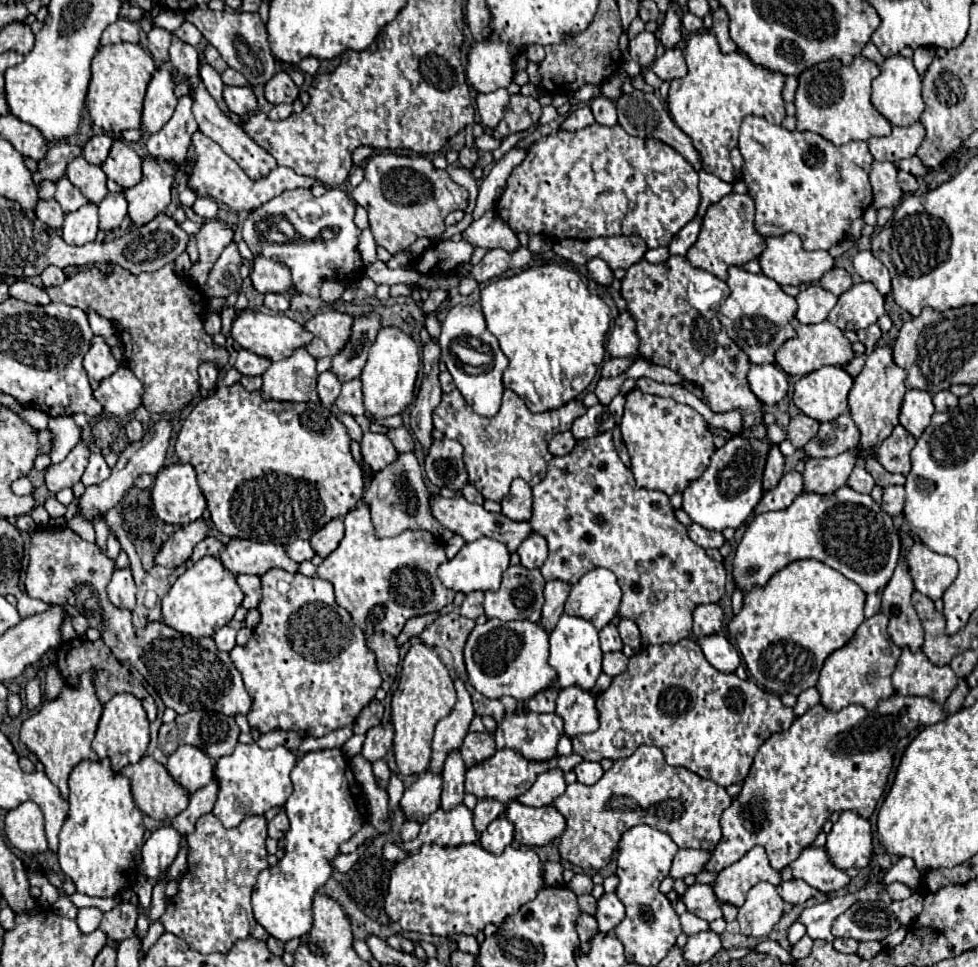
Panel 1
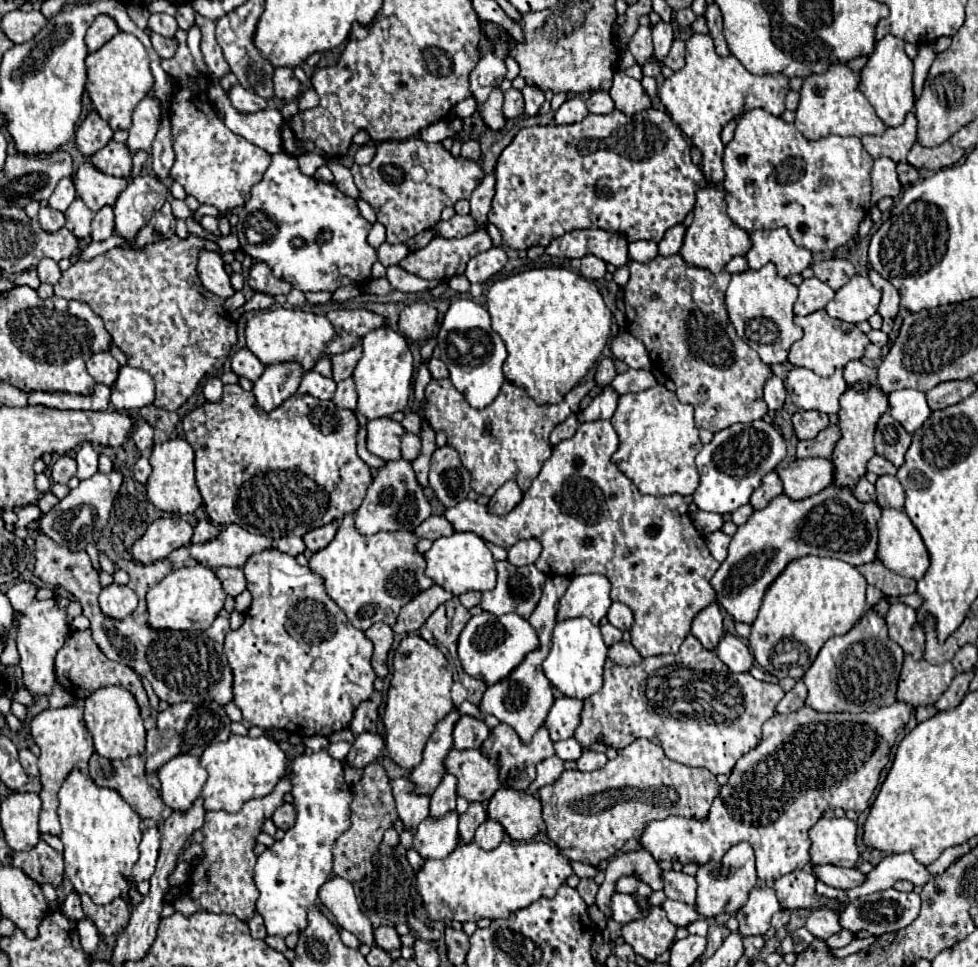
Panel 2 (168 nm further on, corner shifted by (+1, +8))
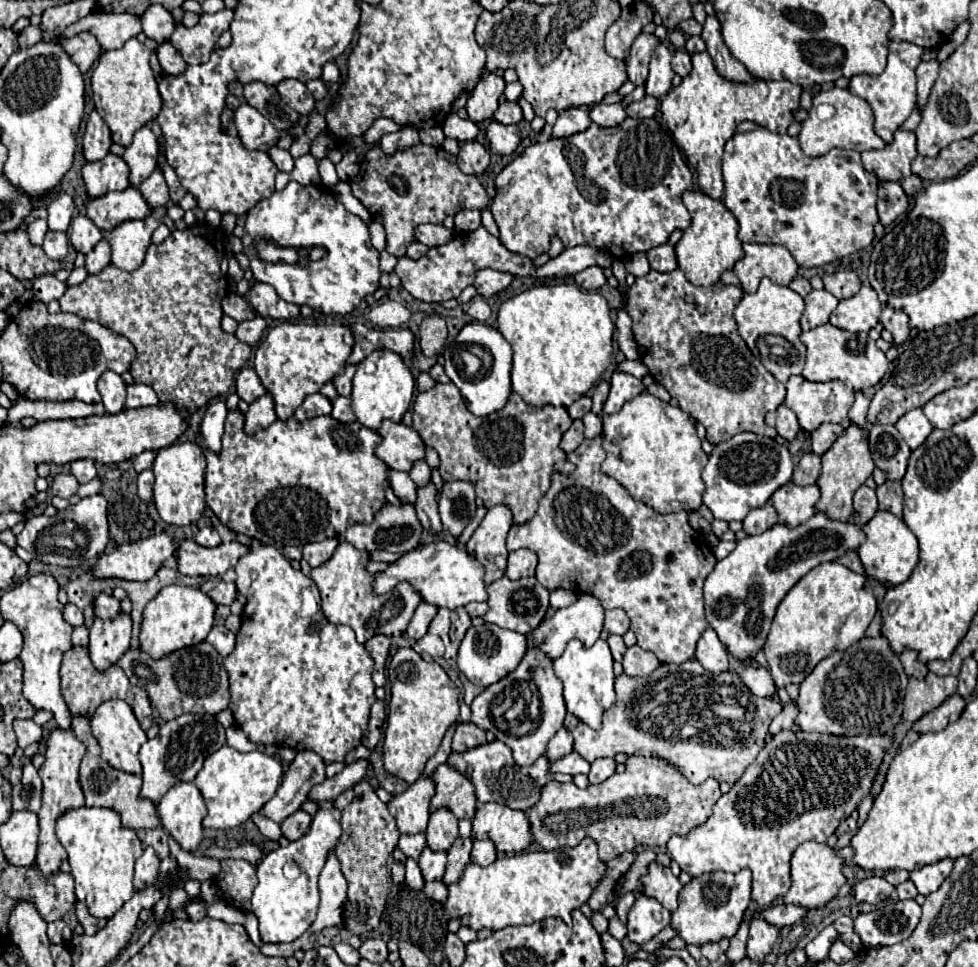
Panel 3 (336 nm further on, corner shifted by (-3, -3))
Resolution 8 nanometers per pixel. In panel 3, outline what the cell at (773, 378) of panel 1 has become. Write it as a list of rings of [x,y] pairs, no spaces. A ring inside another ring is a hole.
[[[784,403],[776,407],[776,431],[784,437],[784,439],[794,439],[796,433],[800,431],[800,425],[798,425],[798,419],[794,415],[792,409],[788,409]]]

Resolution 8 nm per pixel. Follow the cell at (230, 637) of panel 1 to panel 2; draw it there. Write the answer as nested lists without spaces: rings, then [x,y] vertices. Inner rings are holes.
[[[218,616],[214,622],[212,622],[212,626],[206,630],[206,634],[208,634],[208,638],[212,638],[214,642],[224,642],[224,636],[228,634],[228,630],[230,630],[230,624],[228,624],[228,618],[226,616]]]

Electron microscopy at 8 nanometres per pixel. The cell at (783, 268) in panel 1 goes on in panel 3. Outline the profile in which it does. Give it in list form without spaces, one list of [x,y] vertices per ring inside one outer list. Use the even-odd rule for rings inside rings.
[[[744,243],[744,253],[744,259],[734,265],[734,273],[746,293],[756,293],[762,277],[770,277],[778,285],[790,285],[800,269],[784,245]]]

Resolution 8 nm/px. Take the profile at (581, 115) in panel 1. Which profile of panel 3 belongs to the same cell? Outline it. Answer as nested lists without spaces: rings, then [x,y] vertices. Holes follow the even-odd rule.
[[[572,107],[572,109],[566,109],[560,113],[558,121],[554,123],[554,131],[552,131],[552,137],[570,137],[574,133],[580,133],[580,131],[586,131],[590,127],[590,117],[584,109],[580,107]]]

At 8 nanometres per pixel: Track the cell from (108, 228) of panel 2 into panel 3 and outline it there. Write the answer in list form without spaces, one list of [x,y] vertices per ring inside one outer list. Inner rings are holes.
[[[104,237],[86,255],[86,269],[88,269],[88,273],[100,273],[110,263],[110,255],[112,255],[112,249],[108,245],[108,239]]]

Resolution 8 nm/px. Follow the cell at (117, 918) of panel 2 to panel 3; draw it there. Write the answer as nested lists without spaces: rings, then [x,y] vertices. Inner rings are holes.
[[[76,903],[76,917],[78,917],[78,923],[84,927],[84,933],[86,935],[94,935],[96,931],[100,931],[108,921],[106,919],[96,919],[88,913],[86,905],[84,903]]]

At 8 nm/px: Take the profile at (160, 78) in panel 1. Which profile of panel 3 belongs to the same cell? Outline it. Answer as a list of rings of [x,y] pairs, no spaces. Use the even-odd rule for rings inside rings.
[[[144,125],[134,133],[132,145],[122,155],[130,167],[132,187],[138,187],[156,169],[156,155],[158,155],[158,139],[152,133],[152,129]]]

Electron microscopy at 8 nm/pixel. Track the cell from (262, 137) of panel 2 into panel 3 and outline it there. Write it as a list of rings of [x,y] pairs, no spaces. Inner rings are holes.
[[[272,145],[272,147],[268,147],[266,153],[268,153],[268,157],[272,157],[274,165],[276,165],[280,171],[286,171],[286,173],[292,171],[292,167],[294,167],[294,159],[292,159],[290,151],[286,151],[286,149],[278,147],[278,145]]]

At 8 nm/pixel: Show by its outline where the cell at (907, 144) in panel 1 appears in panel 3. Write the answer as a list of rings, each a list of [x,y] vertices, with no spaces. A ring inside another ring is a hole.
[[[906,129],[894,133],[894,141],[880,151],[864,151],[862,165],[866,171],[874,173],[878,179],[900,181],[910,175],[910,163],[918,155],[916,135]]]

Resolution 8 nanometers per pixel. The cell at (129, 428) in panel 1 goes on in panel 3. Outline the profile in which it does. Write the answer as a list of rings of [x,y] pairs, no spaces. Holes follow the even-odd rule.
[[[142,451],[142,453],[134,459],[134,469],[136,469],[138,473],[144,471],[144,469],[150,469],[152,463],[154,463],[154,457],[156,457],[154,451]]]

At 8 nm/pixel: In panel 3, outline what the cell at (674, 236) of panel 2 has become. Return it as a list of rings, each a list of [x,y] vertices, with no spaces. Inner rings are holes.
[[[664,243],[664,245],[658,245],[656,249],[650,249],[648,253],[648,259],[650,259],[650,267],[664,273],[664,271],[672,271],[678,267],[678,261],[676,261],[676,251],[674,251],[674,245],[670,243]]]

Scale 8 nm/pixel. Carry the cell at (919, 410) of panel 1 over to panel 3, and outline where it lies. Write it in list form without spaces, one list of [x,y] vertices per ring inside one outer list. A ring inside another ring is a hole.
[[[916,407],[898,419],[898,431],[904,437],[904,441],[908,443],[908,447],[916,449],[926,441],[926,437],[932,431],[932,425],[926,419],[926,415],[922,413],[922,409]]]

